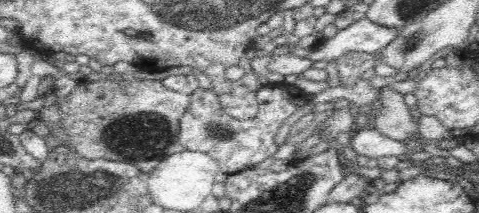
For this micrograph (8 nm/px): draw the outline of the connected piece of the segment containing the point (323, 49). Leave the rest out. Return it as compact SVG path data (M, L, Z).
M355 20L351 26L340 29L333 38L327 38L314 47L309 55L313 62L316 60L337 60L348 52L380 53L401 31L400 27L390 28L368 20Z

